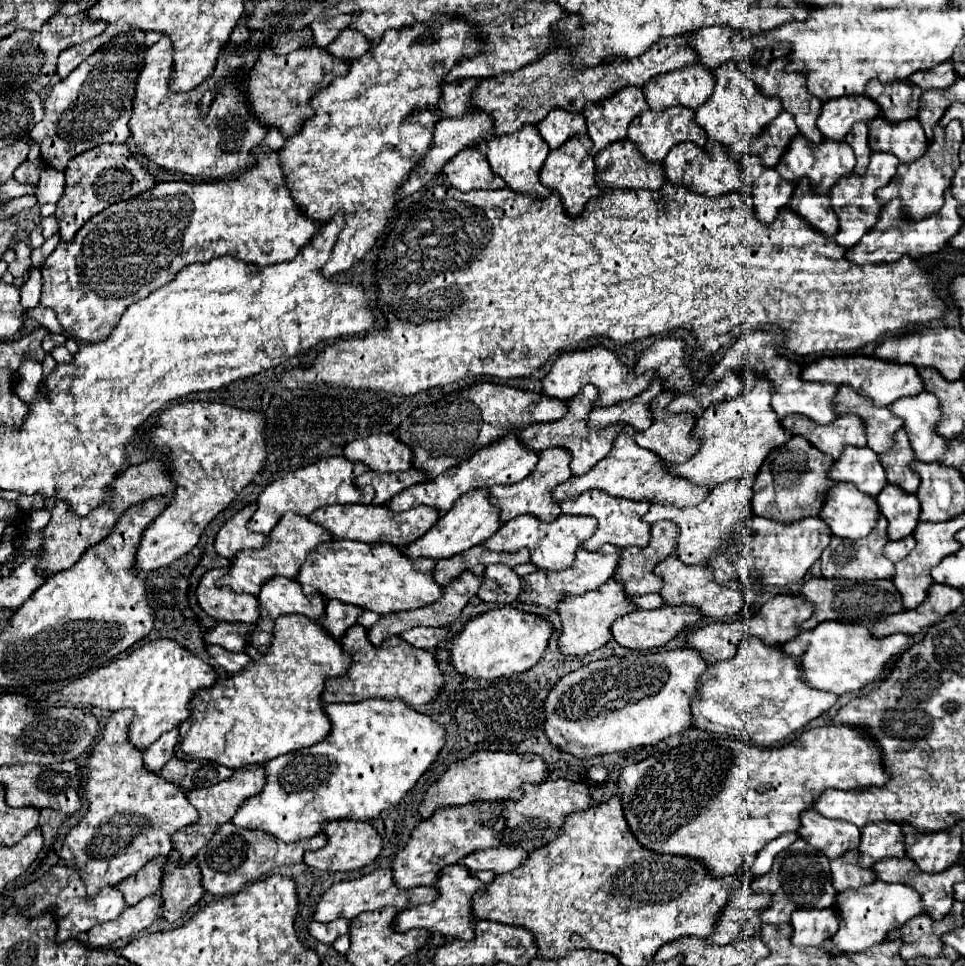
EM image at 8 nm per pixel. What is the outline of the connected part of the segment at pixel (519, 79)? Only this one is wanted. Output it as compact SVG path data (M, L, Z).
M689 33L683 37L665 37L663 41L651 45L643 57L635 57L635 61L615 61L615 65L595 65L595 69L571 69L571 49L557 47L515 73L485 79L473 93L473 105L493 115L497 135L507 135L527 123L537 125L555 107L581 111L585 101L595 103L627 85L643 87L655 75L693 65L695 53L687 49L687 37Z

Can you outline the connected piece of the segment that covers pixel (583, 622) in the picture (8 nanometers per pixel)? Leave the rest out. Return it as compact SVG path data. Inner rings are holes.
M613 577L607 579L595 591L587 591L583 595L567 595L557 607L563 621L563 635L559 637L559 651L565 655L585 655L603 647L607 641L611 641L613 621L635 609L637 605L631 603L631 599L623 593L623 585L615 581Z

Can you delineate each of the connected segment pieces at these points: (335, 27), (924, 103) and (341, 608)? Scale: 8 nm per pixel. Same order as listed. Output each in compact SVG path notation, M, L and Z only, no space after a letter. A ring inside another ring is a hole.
M333 17L331 21L315 21L311 29L315 33L315 45L327 47L343 29L343 21L351 21L351 17Z
M931 89L931 91L923 91L921 101L919 101L919 121L927 133L927 139L933 137L933 125L941 119L943 111L947 109L949 101L943 97L945 89Z
M327 601L323 625L335 639L341 639L347 633L347 629L357 623L361 613L363 609L355 609L355 605L343 605L341 601Z

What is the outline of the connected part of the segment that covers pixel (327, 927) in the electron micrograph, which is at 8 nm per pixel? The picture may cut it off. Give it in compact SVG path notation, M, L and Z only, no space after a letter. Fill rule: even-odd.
M335 919L335 921L329 921L329 923L313 921L313 923L309 925L309 933L311 933L317 941L331 945L339 935L349 933L349 921L347 921L347 919Z

